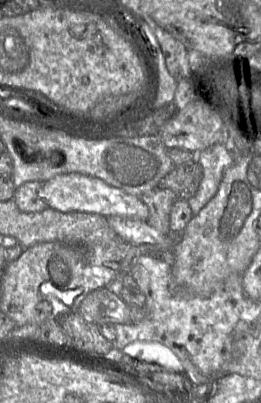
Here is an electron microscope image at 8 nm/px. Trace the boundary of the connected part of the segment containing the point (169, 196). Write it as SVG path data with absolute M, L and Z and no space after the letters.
M156 187L140 198L149 209L148 223L163 234L170 234L170 213L177 200L175 193L170 189Z

